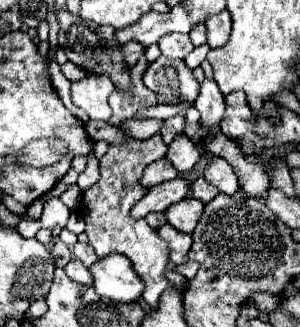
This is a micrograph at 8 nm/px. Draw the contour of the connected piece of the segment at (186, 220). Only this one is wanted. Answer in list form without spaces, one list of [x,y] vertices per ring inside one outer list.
[[[194,197],[192,199],[182,199],[174,205],[170,205],[164,215],[166,215],[166,221],[174,229],[178,229],[182,233],[192,233],[200,215],[202,215],[202,207],[204,207],[204,203],[196,201]]]

